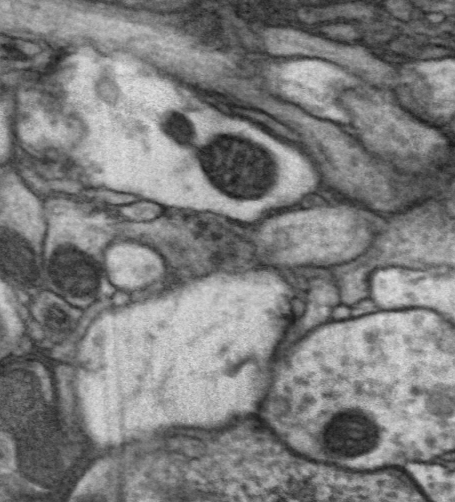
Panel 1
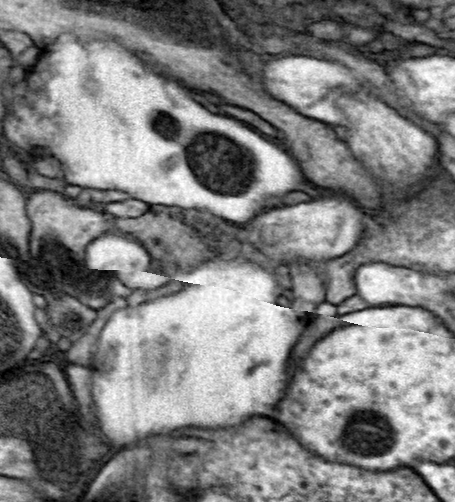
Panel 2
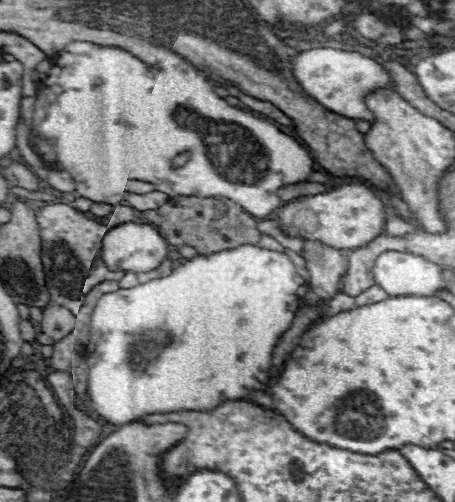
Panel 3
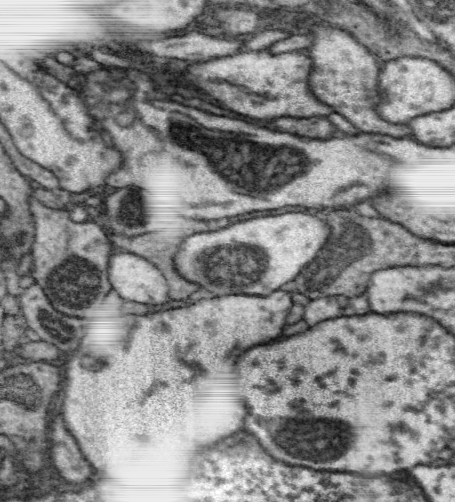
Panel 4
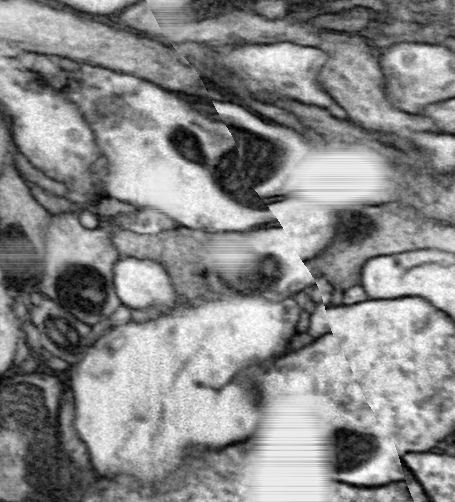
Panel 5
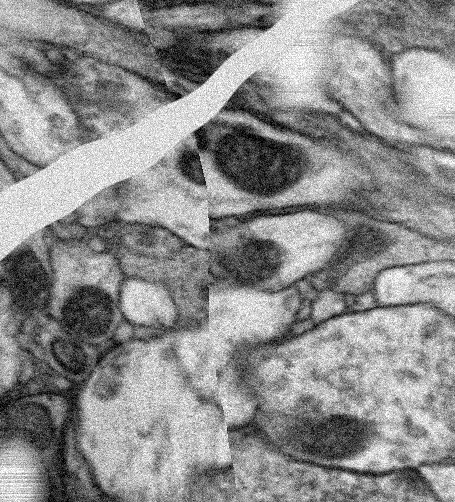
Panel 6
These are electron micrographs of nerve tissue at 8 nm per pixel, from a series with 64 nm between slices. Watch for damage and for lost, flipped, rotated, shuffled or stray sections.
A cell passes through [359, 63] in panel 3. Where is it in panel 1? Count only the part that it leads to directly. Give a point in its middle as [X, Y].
[317, 85]

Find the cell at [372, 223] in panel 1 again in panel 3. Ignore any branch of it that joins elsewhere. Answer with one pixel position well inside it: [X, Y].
[395, 228]

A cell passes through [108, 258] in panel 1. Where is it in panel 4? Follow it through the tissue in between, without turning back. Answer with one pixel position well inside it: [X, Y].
[136, 280]

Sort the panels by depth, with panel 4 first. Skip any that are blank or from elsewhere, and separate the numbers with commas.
4, 6, 5, 1, 2, 3

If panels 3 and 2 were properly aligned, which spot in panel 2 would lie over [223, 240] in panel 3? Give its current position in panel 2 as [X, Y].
[205, 249]

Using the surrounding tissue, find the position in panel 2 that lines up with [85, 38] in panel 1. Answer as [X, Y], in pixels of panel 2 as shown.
[70, 36]

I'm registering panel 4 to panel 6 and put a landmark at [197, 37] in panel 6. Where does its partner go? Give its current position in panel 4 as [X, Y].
[207, 64]

